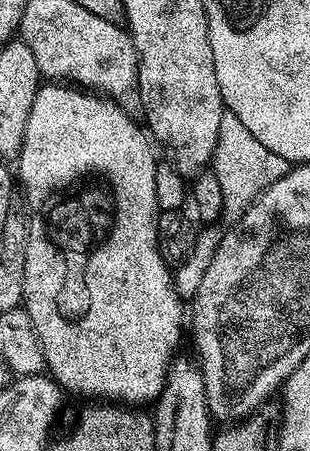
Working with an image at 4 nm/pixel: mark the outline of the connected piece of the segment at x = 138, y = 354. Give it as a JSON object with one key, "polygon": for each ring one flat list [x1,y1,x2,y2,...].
{"polygon":[[45,83,38,89,35,95,35,103,31,103,31,115,27,119,27,131,23,139,23,147,21,148,21,155,19,164,21,164,21,177,19,173,19,185,26,189,29,193,45,193,45,198,41,201,41,206,38,207,29,219,29,234,27,235,27,263,23,267,23,307,27,311,27,315,31,319,31,323,35,327,35,335,41,344,43,351,43,359,45,360,45,369,48,376,52,377,66,394,78,393,81,397,98,397,98,402,101,403,116,403,121,407,141,407,144,401,149,403,156,402,158,395,163,391,165,386,165,376,169,374,169,366,175,360,175,354,178,352,177,344,181,341,181,306,183,300,177,294,177,289,174,285,174,274,171,272,170,266,165,264,165,260,161,257,161,252,157,246,157,200,155,199,155,167,159,164,158,158,153,158,153,149,149,146,151,137,144,128,141,129,132,121,130,114,126,110,121,109,109,98,100,96,92,91,82,91,77,87,70,87,65,83]]}

